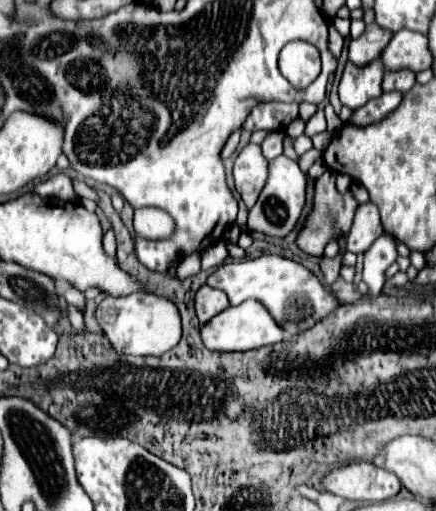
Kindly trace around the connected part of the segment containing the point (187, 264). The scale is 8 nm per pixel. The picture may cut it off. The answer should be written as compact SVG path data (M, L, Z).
M190 255L188 259L182 259L182 263L178 265L178 271L176 271L176 279L184 281L192 275L196 275L200 271L200 255Z

